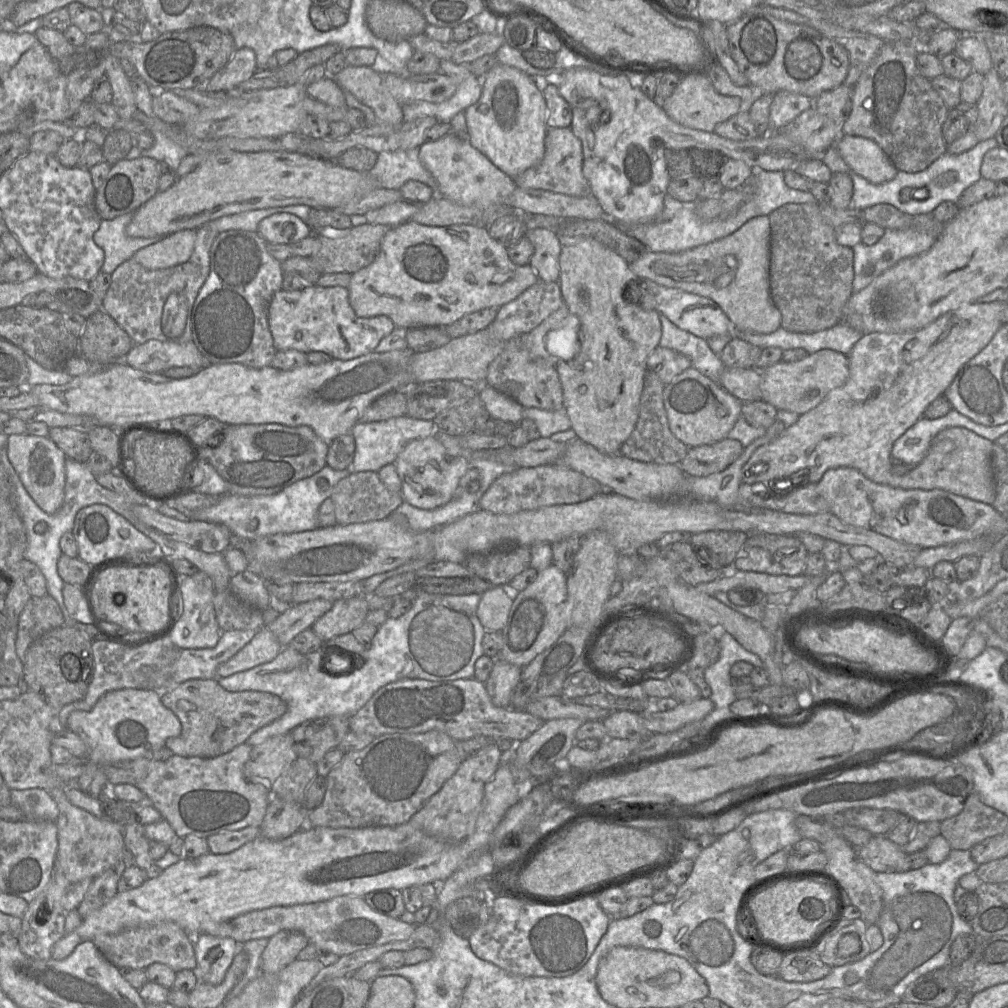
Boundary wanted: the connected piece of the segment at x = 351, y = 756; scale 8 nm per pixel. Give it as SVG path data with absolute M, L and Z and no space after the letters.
M438 730L422 733L392 733L375 739L366 747L347 752L326 778L326 791L322 803L308 811L306 826L331 828L359 828L368 826L397 826L409 822L411 817L457 771L462 758L457 742Z

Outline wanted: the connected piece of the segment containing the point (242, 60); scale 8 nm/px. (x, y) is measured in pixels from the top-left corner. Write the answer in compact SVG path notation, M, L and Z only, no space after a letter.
M249 48L237 49L222 69L214 74L206 83L195 89L204 92L234 90L256 70L255 52Z

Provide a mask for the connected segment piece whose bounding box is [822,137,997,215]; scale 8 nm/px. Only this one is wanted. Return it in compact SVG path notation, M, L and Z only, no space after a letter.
M995 137L983 140L964 153L958 155L945 153L941 155L923 171L916 173L898 171L894 179L882 184L872 184L853 172L840 156L835 145L826 150L822 161L831 173L846 173L851 177L853 194L847 209L862 211L873 205L888 204L902 213L931 215L934 209L942 202L953 202L956 204L961 194L982 177L980 168L983 158L989 150L995 147L997 147Z

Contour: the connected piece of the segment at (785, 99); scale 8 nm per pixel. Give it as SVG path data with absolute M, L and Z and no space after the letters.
M787 91L775 93L769 114L771 131L782 129L803 111L812 107L813 101L804 95Z

